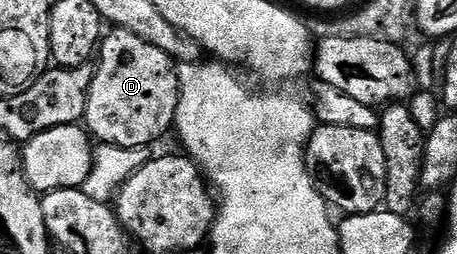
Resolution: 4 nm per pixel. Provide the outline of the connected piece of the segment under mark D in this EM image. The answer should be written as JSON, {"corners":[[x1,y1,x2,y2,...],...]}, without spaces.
{"corners":[[113,29,102,38,99,44,99,54,95,59,95,70,91,81,91,93,87,97,87,109,83,120,90,136,98,144,110,143,120,147,152,148,156,139,170,134,177,121,177,106,183,97,183,83,177,76,178,64,174,63,163,49,155,49,143,37,135,37,135,33,127,33]]}

